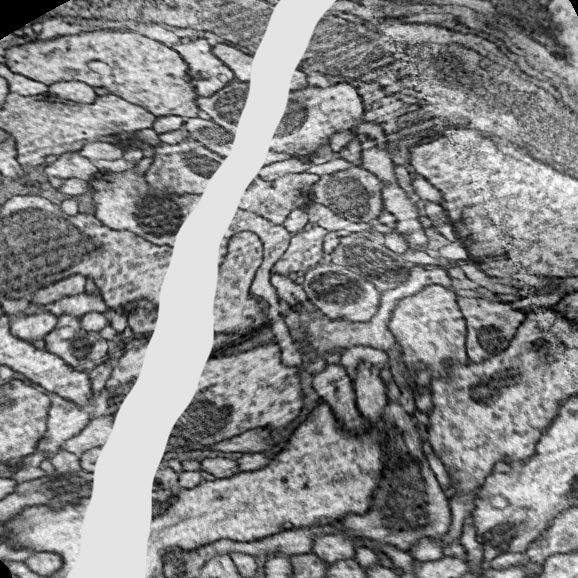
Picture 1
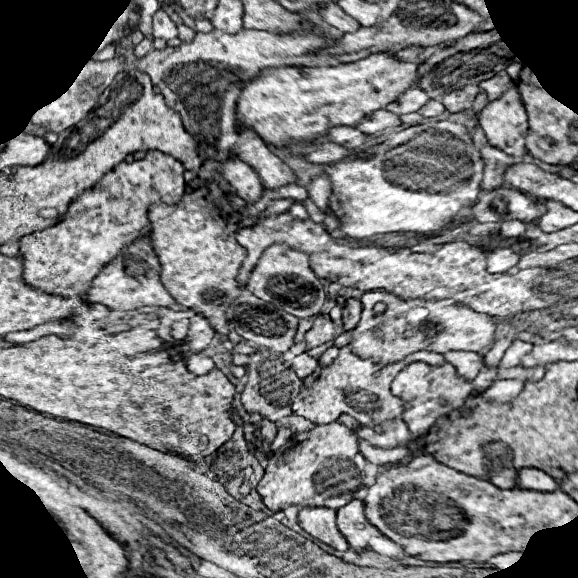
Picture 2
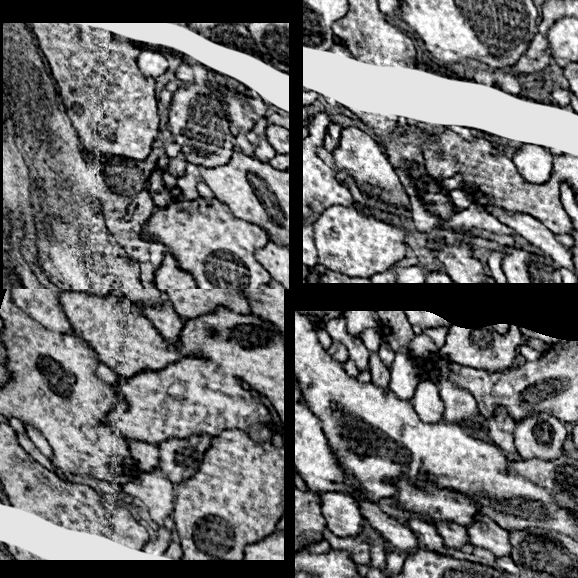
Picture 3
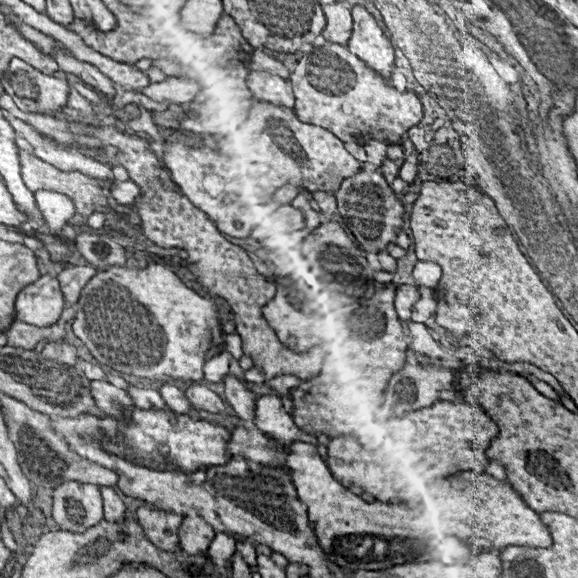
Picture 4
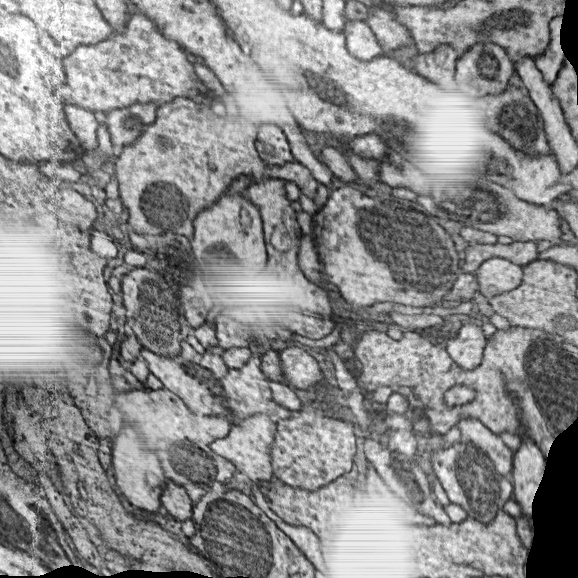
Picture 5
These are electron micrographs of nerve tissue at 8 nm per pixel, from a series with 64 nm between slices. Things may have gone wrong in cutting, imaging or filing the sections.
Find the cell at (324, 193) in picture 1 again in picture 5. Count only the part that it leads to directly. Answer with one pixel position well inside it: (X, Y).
(152, 313)

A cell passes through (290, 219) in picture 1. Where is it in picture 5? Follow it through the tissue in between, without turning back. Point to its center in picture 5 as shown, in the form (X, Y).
(231, 358)

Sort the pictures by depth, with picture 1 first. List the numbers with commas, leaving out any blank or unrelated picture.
1, 2, 4, 3, 5

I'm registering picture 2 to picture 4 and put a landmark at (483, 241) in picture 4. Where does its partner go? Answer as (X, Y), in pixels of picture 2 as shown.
(154, 414)

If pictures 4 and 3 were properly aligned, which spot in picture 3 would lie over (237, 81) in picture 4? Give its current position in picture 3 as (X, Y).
(324, 256)

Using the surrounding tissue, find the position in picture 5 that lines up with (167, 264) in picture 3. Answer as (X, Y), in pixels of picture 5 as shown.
(125, 446)

